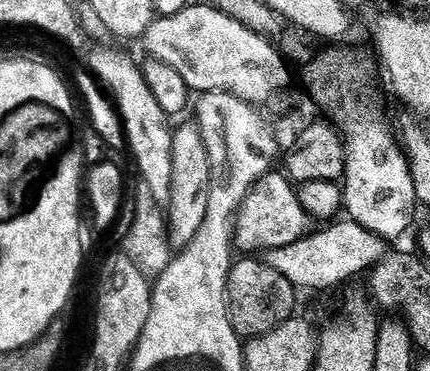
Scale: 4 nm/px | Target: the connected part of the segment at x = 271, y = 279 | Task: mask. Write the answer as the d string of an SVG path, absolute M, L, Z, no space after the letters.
M241 257L232 264L226 283L226 297L230 323L242 341L271 333L271 329L283 325L283 321L294 318L297 296L299 291L291 281L260 258Z

